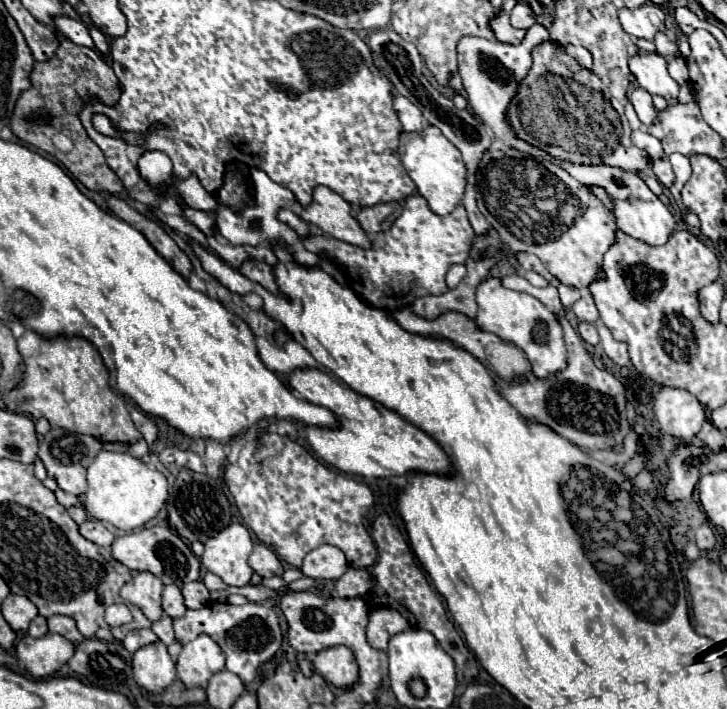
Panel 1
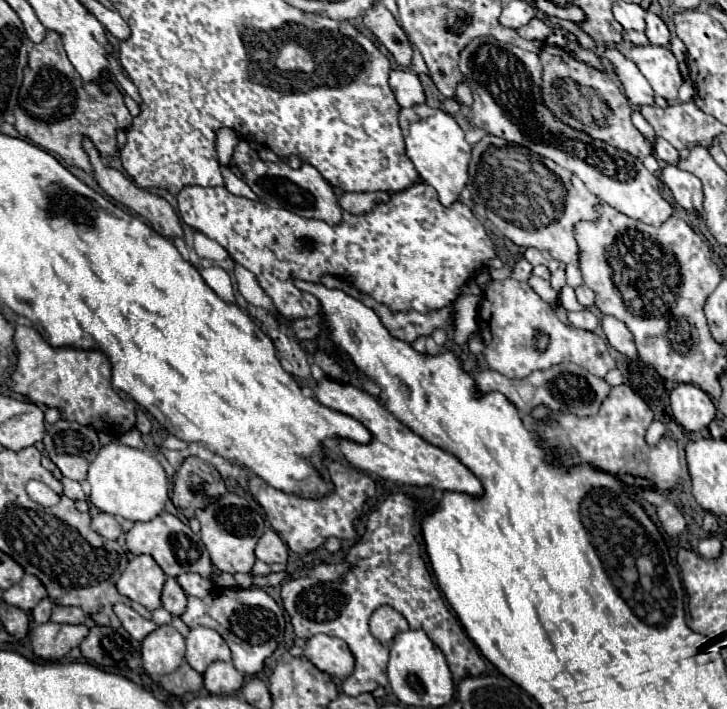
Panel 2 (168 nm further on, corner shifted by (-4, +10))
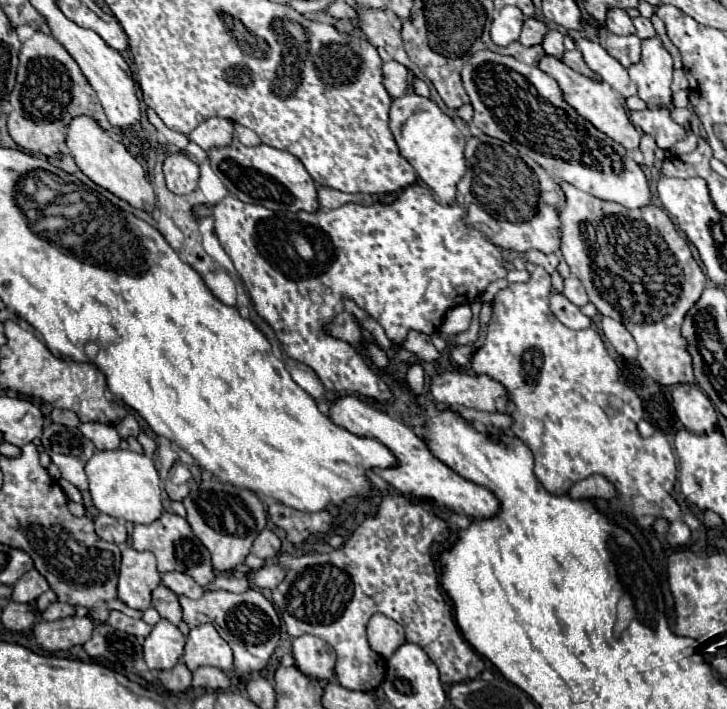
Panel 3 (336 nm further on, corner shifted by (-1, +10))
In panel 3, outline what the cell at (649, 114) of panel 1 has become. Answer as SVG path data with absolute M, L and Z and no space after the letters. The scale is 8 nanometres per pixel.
M576 38L576 44L582 50L582 56L586 60L586 64L602 76L604 82L608 82L622 98L630 98L636 96L636 86L628 76L628 70L616 60L612 58L606 48L602 48L602 44L588 40L588 38Z

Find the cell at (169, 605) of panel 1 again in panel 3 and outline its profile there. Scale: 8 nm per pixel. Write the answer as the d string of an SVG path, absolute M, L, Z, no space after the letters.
M160 584L152 592L152 606L160 612L162 618L170 620L172 624L178 624L182 620L182 608L178 604L178 596L170 588L166 588L164 584Z

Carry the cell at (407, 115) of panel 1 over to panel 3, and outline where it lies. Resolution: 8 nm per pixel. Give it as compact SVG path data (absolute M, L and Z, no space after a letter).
M384 62L384 88L392 98L400 98L408 92L408 68L398 62Z

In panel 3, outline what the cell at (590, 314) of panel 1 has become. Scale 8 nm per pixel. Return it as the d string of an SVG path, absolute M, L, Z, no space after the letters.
M570 276L570 278L564 280L564 296L566 296L572 304L576 304L576 306L588 304L586 290L584 290L584 286L578 282L578 278L574 278L574 276Z

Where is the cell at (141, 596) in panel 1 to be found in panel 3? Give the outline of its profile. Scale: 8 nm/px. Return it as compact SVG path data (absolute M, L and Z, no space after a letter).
M122 546L122 566L118 578L118 598L124 604L138 610L152 606L152 590L160 584L154 554Z

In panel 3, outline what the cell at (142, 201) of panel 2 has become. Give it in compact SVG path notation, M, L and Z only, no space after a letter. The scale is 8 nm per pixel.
M78 116L70 122L68 126L68 136L66 136L66 146L72 154L72 158L76 160L78 168L98 186L106 188L108 192L112 192L114 196L118 196L120 200L128 202L130 206L144 210L144 212L152 212L156 208L156 196L154 196L154 188L150 186L150 182L146 180L146 172L140 166L140 162L126 150L126 146L120 140L114 140L116 136L112 132L104 132L100 130L100 126L88 118L88 116Z

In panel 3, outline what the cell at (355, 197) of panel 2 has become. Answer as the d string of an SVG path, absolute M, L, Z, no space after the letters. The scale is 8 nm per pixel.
M320 188L318 190L318 202L322 208L338 208L344 206L348 202L358 202L358 204L372 204L372 196L370 194L344 194L340 190L334 188Z

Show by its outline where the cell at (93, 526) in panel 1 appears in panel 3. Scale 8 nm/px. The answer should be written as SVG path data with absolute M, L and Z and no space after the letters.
M98 514L94 518L94 526L96 526L96 534L102 540L108 540L108 542L114 542L114 544L126 542L126 528L116 518L112 518L108 514Z

